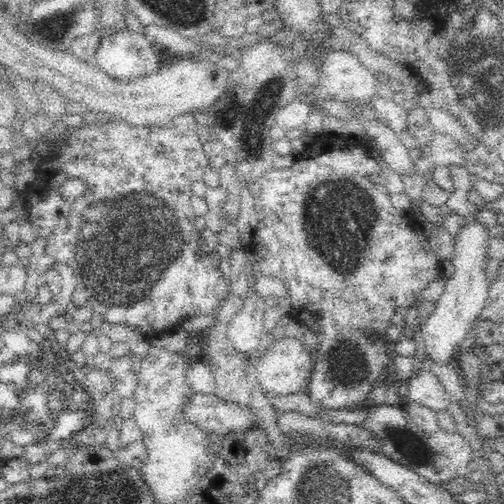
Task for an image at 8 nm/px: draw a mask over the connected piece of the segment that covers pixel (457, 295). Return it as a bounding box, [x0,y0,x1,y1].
[421,219,488,364]

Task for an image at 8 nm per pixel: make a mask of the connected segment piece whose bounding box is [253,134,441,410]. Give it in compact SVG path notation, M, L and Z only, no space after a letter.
M321 134L310 139L305 151L296 156L296 162L290 168L272 168L264 172L257 183L261 195L254 198L254 210L258 216L258 224L253 232L253 237L254 252L258 254L258 266L262 274L274 275L274 278L284 279L288 283L288 289L293 292L289 298L290 308L299 308L293 310L294 314L298 314L298 318L304 320L304 326L314 330L320 339L314 370L310 372L310 380L304 387L304 393L315 406L322 409L348 409L353 405L360 405L362 402L368 401L370 391L377 382L387 381L388 376L395 374L394 343L385 340L384 337L387 328L393 324L392 314L398 309L412 306L419 292L441 276L441 260L438 254L430 248L428 237L419 231L413 219L402 217L396 212L396 208L392 208L390 192L386 192L386 186L382 182L384 182L382 172L380 172L378 164L374 162L374 158L368 156L368 150L364 146L350 144L348 140L335 134Z

